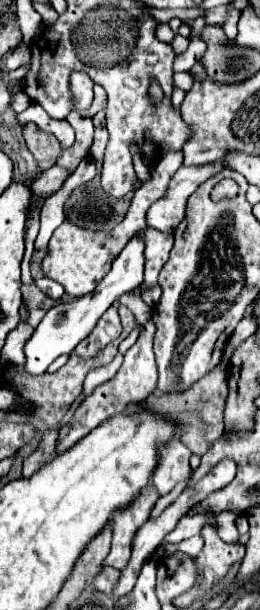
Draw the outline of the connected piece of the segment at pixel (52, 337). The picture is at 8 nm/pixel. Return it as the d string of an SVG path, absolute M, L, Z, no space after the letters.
M131 238L127 242L127 246L123 248L123 252L115 258L111 272L97 284L97 288L91 294L79 296L79 298L69 298L67 294L61 298L59 304L55 304L53 308L47 310L45 318L37 324L37 328L33 330L31 338L25 342L23 352L25 352L25 364L21 366L27 374L31 376L41 376L47 372L49 364L59 358L61 354L71 354L73 348L85 340L89 336L89 332L93 330L93 326L97 324L99 316L115 302L119 300L123 294L131 292L133 288L137 288L143 282L143 242L137 238Z

